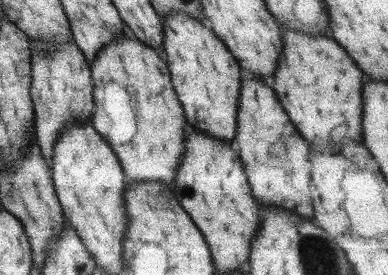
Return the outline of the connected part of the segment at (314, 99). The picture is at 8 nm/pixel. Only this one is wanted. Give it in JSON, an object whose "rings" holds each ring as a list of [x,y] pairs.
{"rings":[[[280,24],[279,28],[282,34],[283,51],[273,74],[273,92],[299,136],[310,146],[333,150],[335,145],[328,140],[329,131],[334,126],[345,124],[347,134],[351,136],[351,144],[357,142],[361,138],[361,88],[367,82],[361,70],[355,68],[353,60],[331,37],[306,36],[296,30],[282,28]]]}

